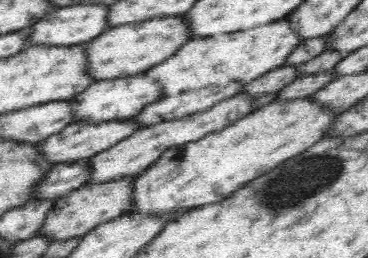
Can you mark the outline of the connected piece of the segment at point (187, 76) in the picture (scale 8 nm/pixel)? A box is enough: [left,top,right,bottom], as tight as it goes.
[146,16,299,98]

